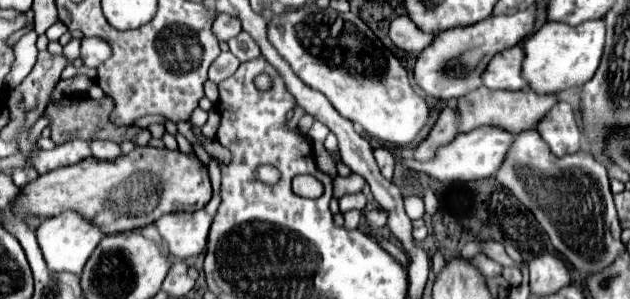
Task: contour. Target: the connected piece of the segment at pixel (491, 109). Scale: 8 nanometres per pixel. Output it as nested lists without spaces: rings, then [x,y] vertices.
[[[475,89],[473,93],[465,95],[459,99],[459,117],[461,117],[461,125],[459,131],[471,131],[479,125],[499,125],[507,131],[511,131],[513,135],[537,127],[537,123],[541,121],[541,115],[545,113],[545,109],[551,109],[557,103],[557,95],[555,93],[535,93],[533,89],[521,89],[521,91],[493,91],[493,89]]]

